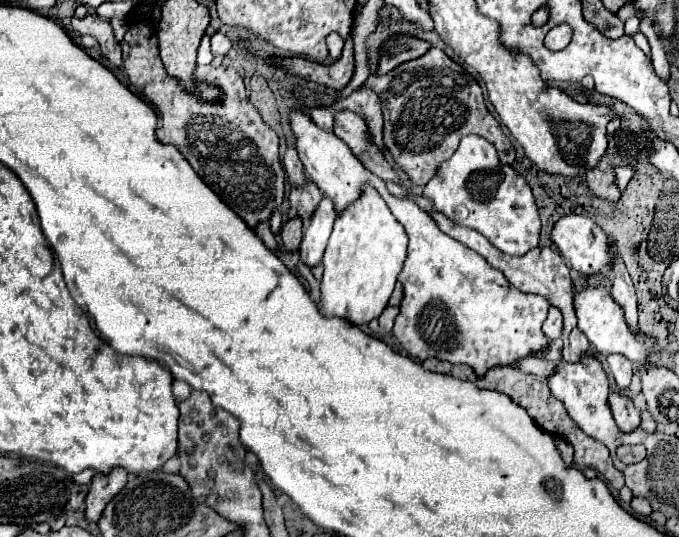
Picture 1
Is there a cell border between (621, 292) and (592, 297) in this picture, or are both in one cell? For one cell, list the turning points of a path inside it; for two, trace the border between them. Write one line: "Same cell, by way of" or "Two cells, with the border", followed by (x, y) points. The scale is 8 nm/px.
Two cells, with the border (611, 291), (612, 298), (620, 304), (624, 311), (629, 329), (636, 334), (639, 333)

